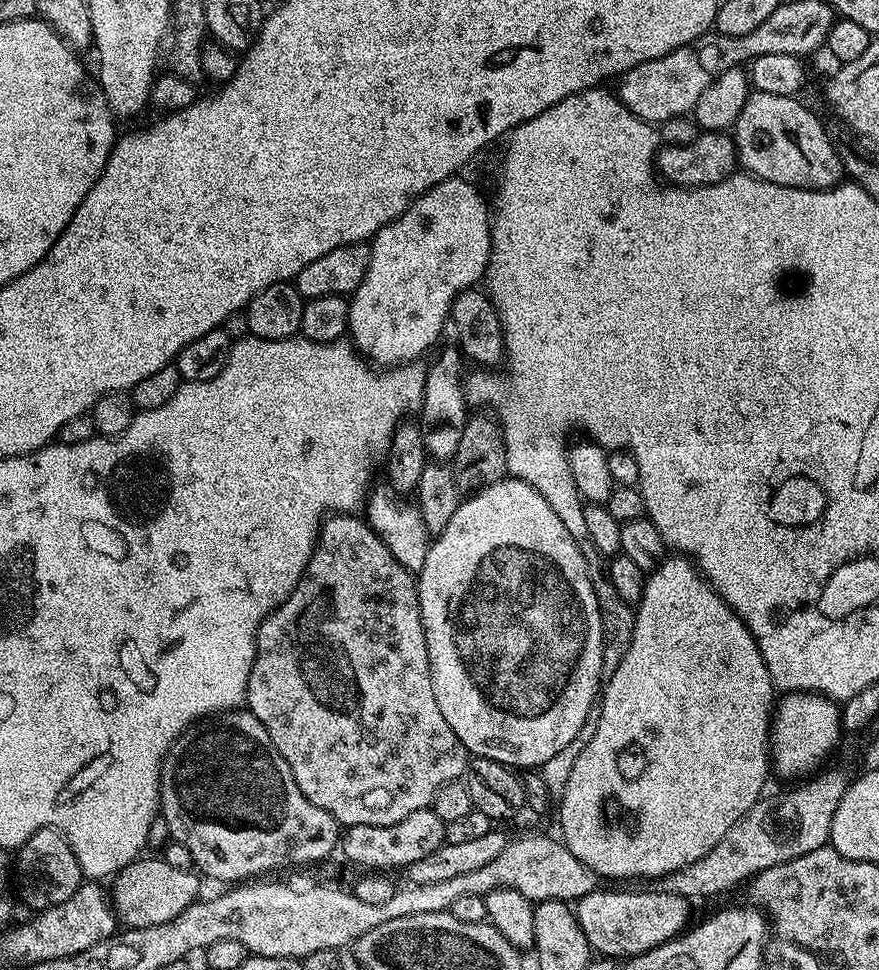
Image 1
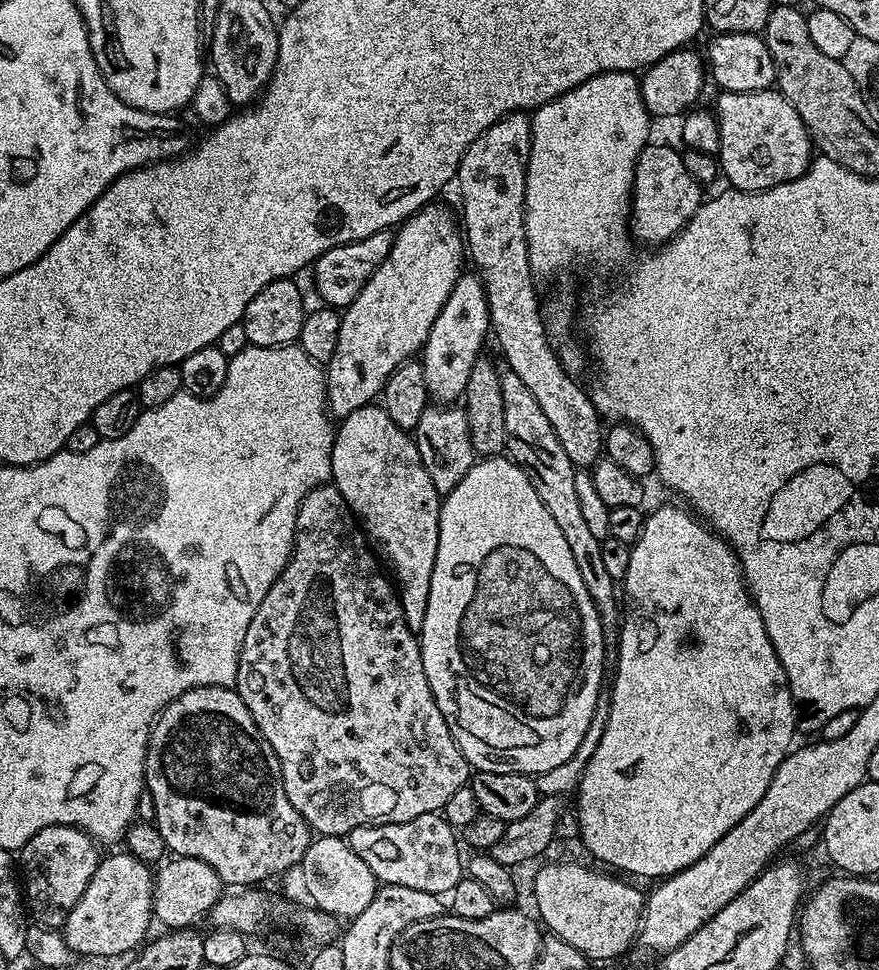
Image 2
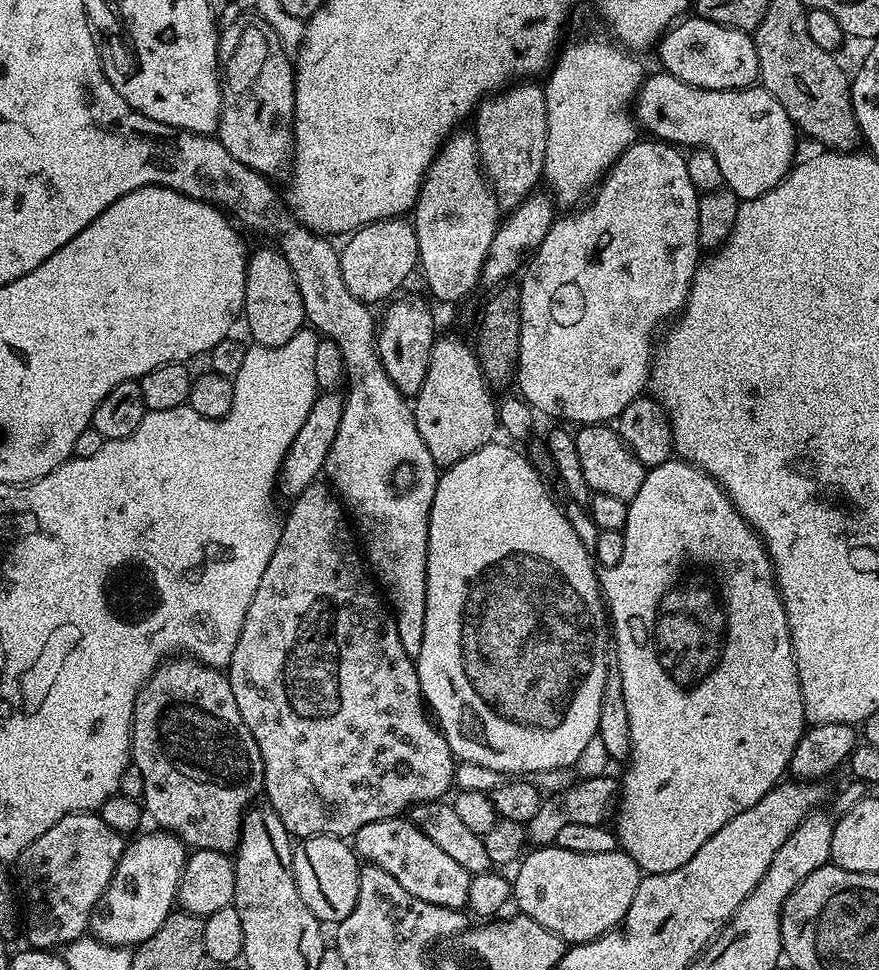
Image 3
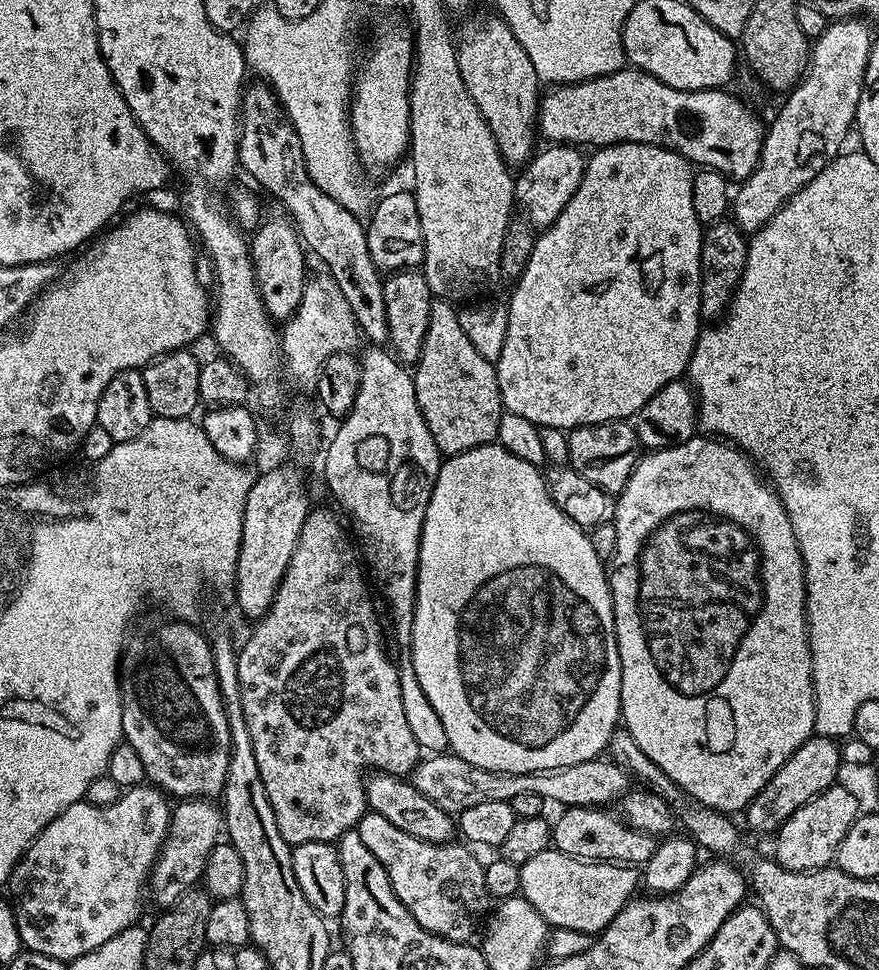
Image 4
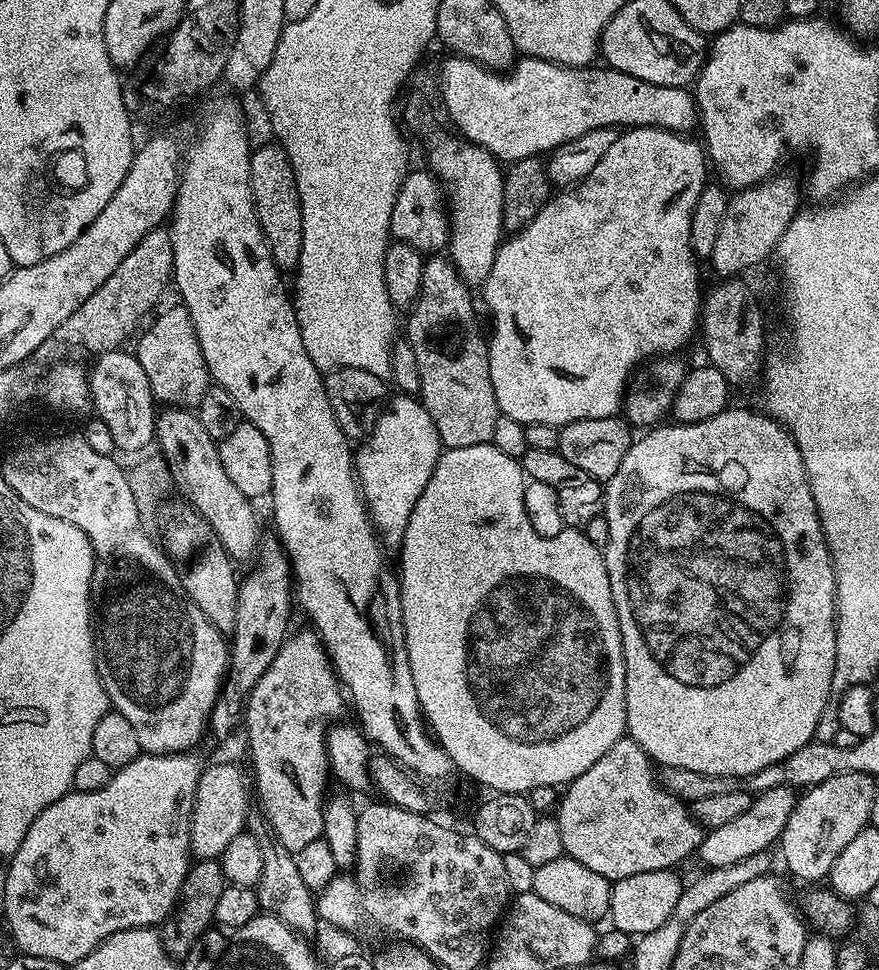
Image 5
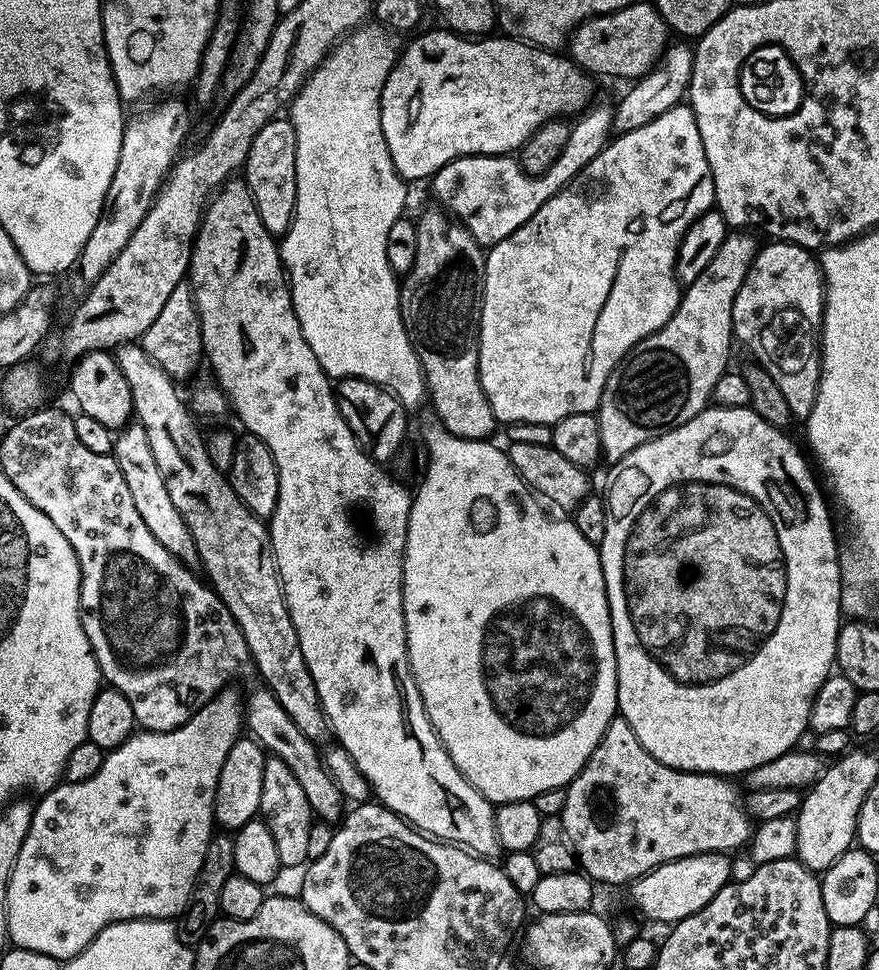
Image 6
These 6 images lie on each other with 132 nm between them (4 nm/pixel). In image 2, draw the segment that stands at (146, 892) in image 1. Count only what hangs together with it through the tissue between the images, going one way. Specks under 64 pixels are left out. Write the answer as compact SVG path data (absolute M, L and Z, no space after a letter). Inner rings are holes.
M173 855L155 869L152 886L152 915L168 930L192 928L195 920L204 920L220 900L222 885L218 874L206 862L189 856Z

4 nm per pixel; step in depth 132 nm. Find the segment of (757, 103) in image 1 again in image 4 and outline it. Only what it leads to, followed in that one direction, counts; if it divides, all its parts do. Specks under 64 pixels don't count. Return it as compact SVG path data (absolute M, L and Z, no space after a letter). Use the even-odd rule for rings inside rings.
M631 66L619 68L608 76L596 76L592 80L583 80L580 84L562 84L545 91L538 113L538 132L543 139L545 136L545 141L573 146L656 144L659 148L671 148L693 165L720 172L732 182L743 182L758 166L765 131L765 121L760 121L738 97L731 96L728 90L674 90L674 86L666 86L658 82L658 78Z

